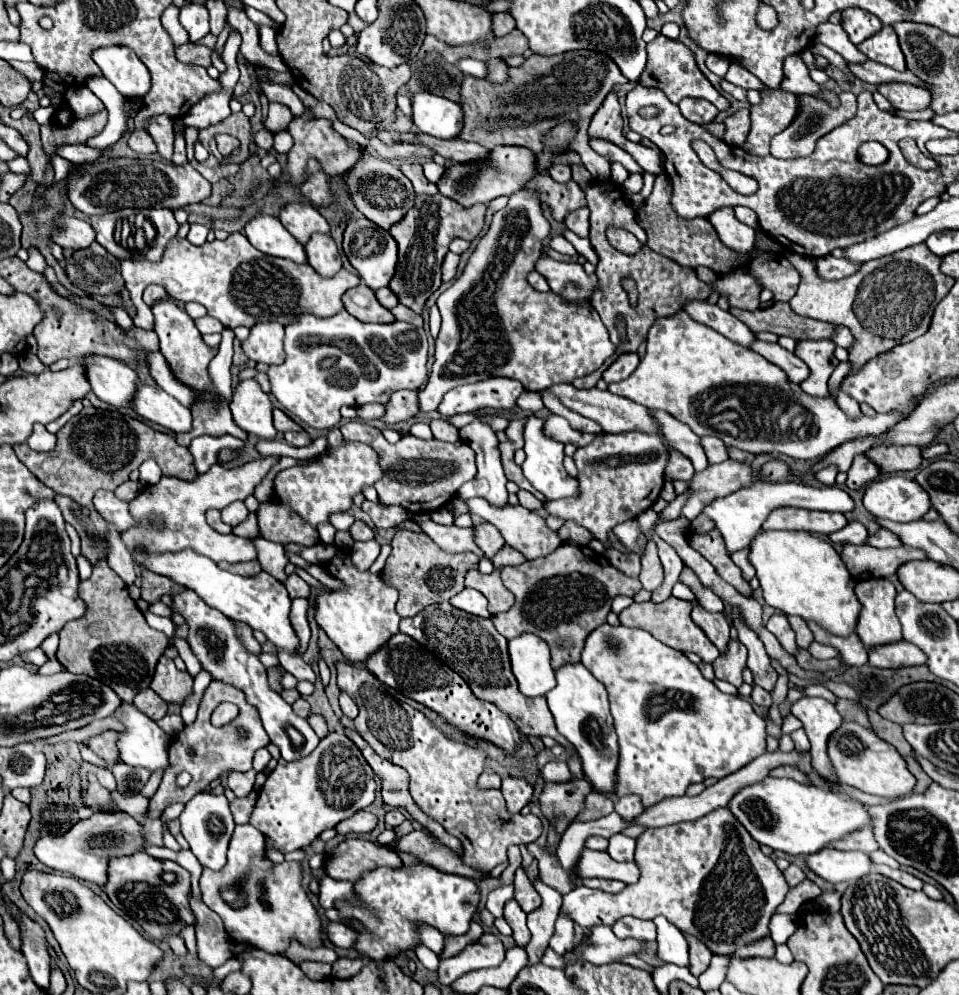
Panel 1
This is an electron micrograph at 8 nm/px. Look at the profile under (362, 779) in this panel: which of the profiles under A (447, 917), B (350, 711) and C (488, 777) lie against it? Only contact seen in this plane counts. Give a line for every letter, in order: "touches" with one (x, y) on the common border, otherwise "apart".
A: apart
B: apart
C: apart

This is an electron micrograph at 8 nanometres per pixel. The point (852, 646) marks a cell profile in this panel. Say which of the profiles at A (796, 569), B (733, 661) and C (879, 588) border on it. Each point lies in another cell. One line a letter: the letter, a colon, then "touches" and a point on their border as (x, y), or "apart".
A: touches (828, 632)
B: apart
C: touches (861, 641)

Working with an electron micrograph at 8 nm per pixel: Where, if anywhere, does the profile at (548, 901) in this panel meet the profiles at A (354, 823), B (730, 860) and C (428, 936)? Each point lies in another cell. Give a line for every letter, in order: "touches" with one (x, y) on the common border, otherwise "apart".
A: apart
B: touches (560, 906)
C: apart

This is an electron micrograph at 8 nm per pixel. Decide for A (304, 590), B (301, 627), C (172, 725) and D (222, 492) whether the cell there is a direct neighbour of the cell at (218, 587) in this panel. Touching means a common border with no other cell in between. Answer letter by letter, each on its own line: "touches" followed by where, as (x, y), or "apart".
A: touches (287, 591)
B: touches (293, 627)
C: apart
D: touches (178, 551)

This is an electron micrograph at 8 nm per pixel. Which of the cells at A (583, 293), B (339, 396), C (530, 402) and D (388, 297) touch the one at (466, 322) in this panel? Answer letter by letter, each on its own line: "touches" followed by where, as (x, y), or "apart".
A: touches (566, 299)
B: touches (424, 383)
C: touches (531, 391)
D: apart

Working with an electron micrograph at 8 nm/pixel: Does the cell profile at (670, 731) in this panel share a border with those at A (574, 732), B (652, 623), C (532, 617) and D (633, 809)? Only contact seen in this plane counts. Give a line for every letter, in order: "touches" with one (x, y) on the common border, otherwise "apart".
A: touches (610, 715)
B: touches (653, 636)
C: touches (586, 638)
D: touches (632, 794)

